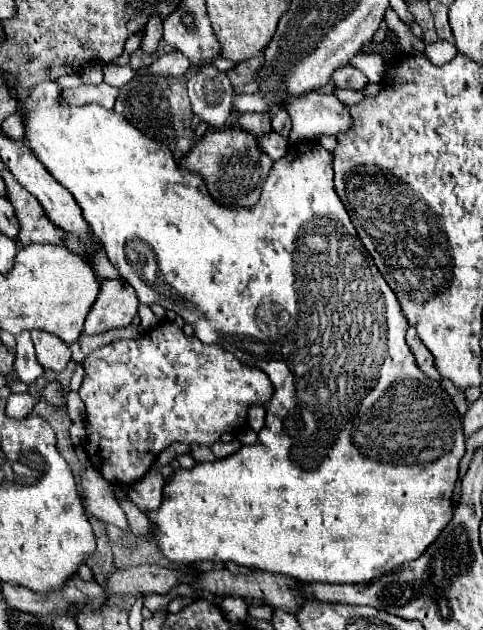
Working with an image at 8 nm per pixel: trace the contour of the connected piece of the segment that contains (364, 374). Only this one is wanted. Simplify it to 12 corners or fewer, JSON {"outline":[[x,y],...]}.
{"outline":[[40,82],[26,140],[140,304],[268,374],[160,552],[362,584],[462,418],[294,142],[250,208]]}

